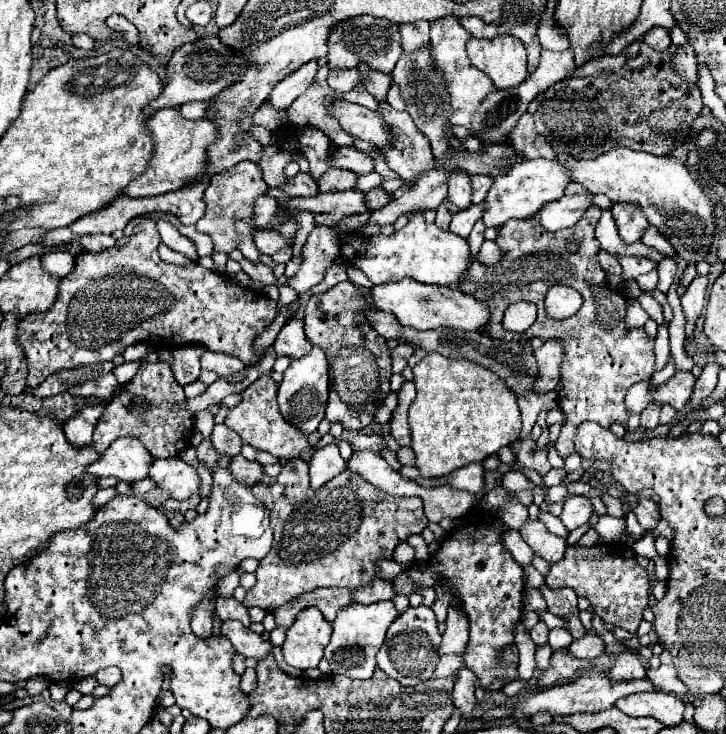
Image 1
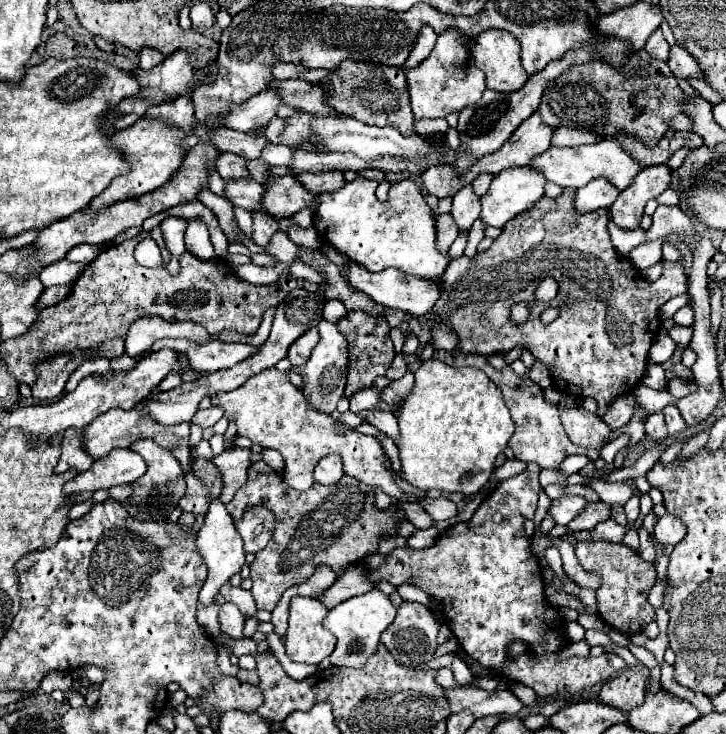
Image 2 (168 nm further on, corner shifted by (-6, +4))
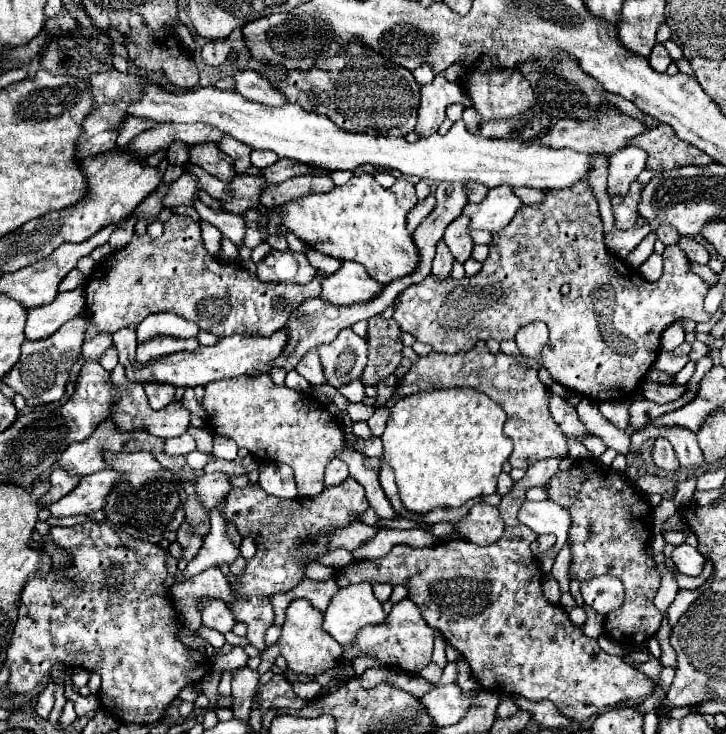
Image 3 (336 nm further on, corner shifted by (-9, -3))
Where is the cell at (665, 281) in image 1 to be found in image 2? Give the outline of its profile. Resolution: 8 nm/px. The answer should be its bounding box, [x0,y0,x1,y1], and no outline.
[405,188,687,416]

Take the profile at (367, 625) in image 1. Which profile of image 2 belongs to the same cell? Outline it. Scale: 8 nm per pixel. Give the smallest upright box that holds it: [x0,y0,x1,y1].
[323,588,395,668]

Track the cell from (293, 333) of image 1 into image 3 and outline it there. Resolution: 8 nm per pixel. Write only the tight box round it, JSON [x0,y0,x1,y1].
[296,351,326,385]

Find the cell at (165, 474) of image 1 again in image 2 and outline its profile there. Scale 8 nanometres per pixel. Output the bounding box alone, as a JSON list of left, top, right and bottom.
[129,440,185,520]

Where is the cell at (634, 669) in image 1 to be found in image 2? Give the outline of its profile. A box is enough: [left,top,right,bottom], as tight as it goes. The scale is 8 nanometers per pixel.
[597,666,649,712]

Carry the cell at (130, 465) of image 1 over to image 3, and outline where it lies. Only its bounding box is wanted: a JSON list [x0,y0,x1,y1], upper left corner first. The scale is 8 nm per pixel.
[50,469,118,517]

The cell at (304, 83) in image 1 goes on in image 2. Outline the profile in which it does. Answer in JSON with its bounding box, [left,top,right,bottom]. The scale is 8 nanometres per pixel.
[223,90,283,132]

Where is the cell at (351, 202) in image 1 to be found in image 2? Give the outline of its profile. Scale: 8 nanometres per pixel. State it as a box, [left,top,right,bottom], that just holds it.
[261,176,315,218]

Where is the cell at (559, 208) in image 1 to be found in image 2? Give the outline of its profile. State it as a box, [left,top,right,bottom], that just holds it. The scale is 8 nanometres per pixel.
[575,180,619,212]

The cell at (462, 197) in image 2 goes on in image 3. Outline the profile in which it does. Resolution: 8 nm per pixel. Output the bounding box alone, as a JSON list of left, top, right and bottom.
[444,215,474,263]

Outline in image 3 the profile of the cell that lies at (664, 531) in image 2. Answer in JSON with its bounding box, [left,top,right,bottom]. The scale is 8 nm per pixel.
[672,543,706,577]

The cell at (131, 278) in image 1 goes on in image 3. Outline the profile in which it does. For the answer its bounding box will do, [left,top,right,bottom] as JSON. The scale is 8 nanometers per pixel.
[84,215,322,339]

